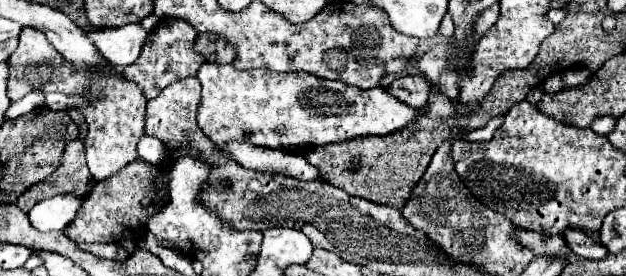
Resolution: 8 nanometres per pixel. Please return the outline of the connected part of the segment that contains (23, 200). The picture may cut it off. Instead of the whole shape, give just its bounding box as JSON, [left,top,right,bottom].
[17,140,89,212]

